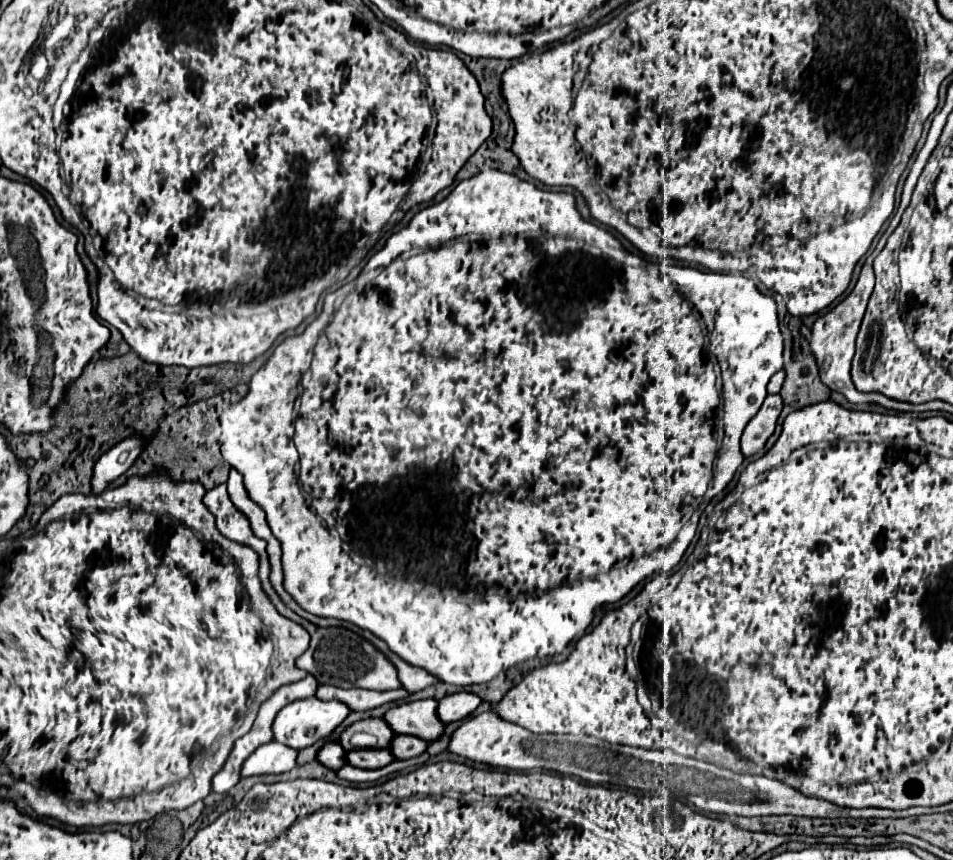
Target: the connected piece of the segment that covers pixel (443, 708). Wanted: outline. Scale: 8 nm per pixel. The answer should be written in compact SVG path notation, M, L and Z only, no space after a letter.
M458 692L452 696L446 696L440 700L438 706L438 716L440 720L444 720L446 724L462 720L466 716L470 716L478 706L480 706L480 698L472 692Z

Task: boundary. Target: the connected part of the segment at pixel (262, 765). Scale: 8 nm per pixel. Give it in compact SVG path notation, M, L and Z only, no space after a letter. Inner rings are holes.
M268 742L246 760L246 766L242 764L242 776L288 772L296 766L296 756L298 752L294 748L286 748L278 742Z

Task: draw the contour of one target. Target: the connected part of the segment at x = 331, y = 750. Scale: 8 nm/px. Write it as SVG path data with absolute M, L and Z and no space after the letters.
M328 742L324 744L324 748L318 752L318 760L332 768L332 770L340 770L342 766L346 766L346 750L338 744L338 742Z

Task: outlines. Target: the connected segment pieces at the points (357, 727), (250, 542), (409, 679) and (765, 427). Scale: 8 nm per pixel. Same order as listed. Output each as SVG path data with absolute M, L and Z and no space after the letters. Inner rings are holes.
M366 718L366 720L360 720L356 724L352 724L340 738L340 744L346 748L346 750L352 750L354 746L350 744L350 738L356 734L356 732L368 732L368 734L374 734L378 738L378 748L390 748L392 740L394 740L394 732L390 728L390 724L384 720L384 718Z
M220 484L220 486L212 488L212 490L208 490L206 496L204 496L204 504L216 516L216 526L224 536L228 536L234 542L246 544L246 546L254 548L260 554L262 588L270 596L272 604L278 608L278 612L282 612L282 616L288 618L288 614L292 610L278 598L276 590L270 584L270 560L268 560L268 554L266 554L266 542L254 536L254 532L250 530L248 518L232 504L232 500L230 500L230 496L226 492L226 484Z
M400 656L394 660L394 664L396 664L396 668L398 668L398 676L400 676L400 680L402 680L402 686L406 688L406 690L410 690L410 692L418 692L418 690L424 690L424 688L428 688L428 686L434 686L434 684L438 684L440 680L436 678L436 676L432 676L430 672L426 672L426 670L418 670L416 666L412 666L412 664L408 664L406 660L402 660Z
M780 394L766 396L762 408L750 420L750 424L746 426L746 430L742 434L742 454L744 456L754 456L756 452L760 452L764 448L766 440L772 436L772 432L776 428L780 412L782 412Z

